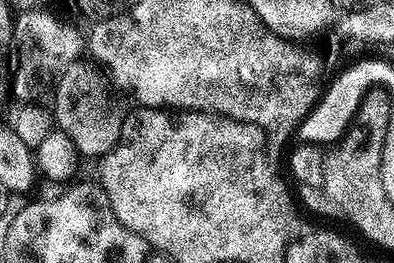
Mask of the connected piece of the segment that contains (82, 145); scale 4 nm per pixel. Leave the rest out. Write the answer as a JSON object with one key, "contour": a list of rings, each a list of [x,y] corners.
{"contour":[[[81,62],[74,63],[58,75],[53,84],[52,114],[57,130],[72,137],[72,145],[76,145],[79,156],[83,160],[98,161],[120,141],[124,115],[118,112],[117,105],[110,100],[111,84],[98,75],[82,75],[82,66]]]}

